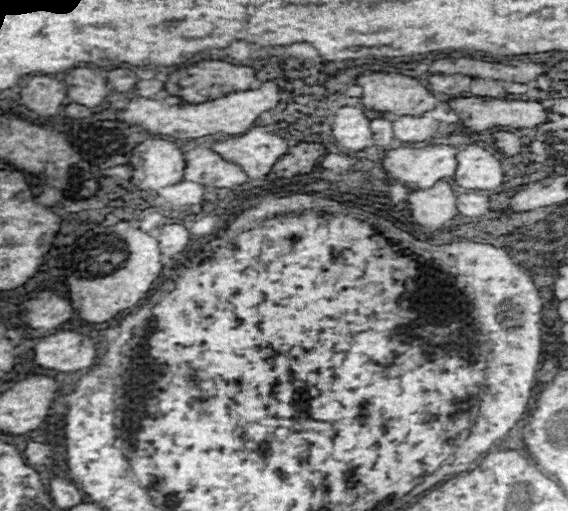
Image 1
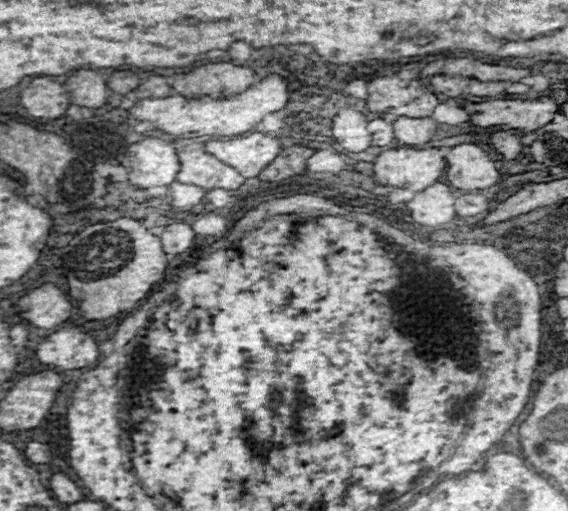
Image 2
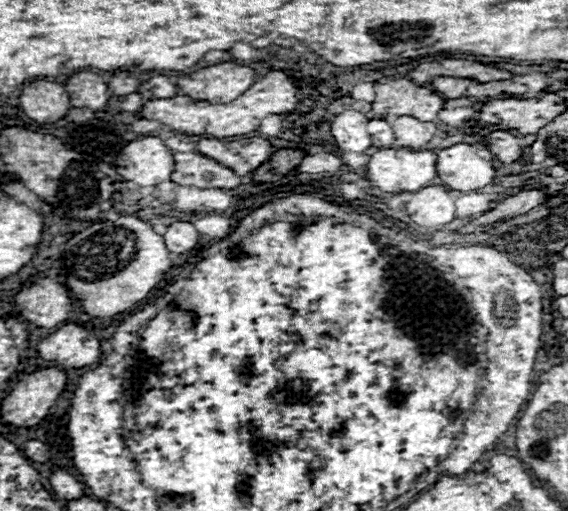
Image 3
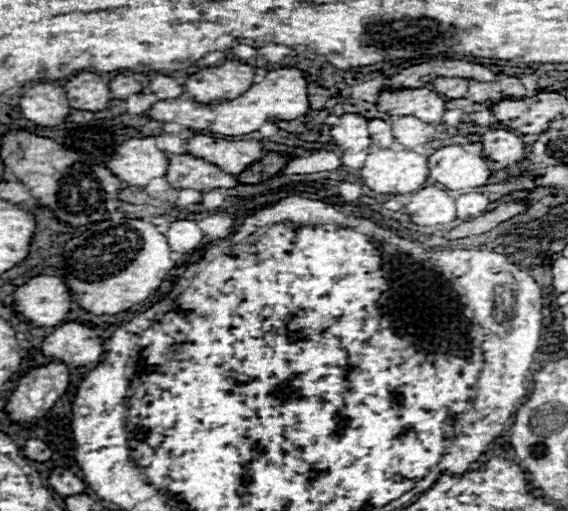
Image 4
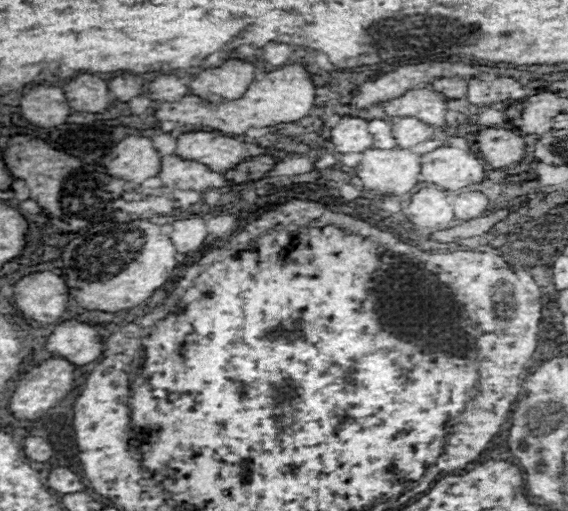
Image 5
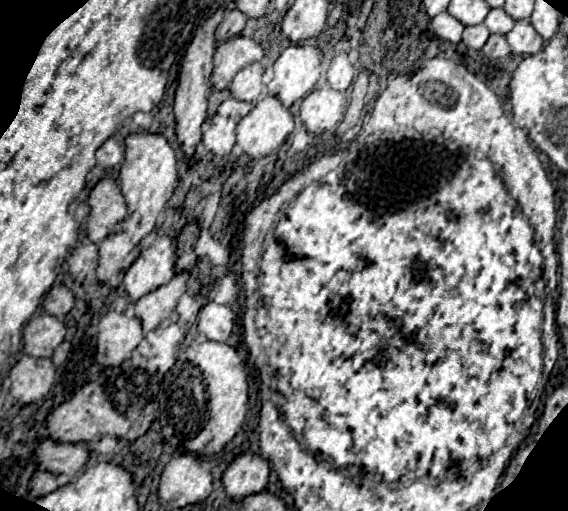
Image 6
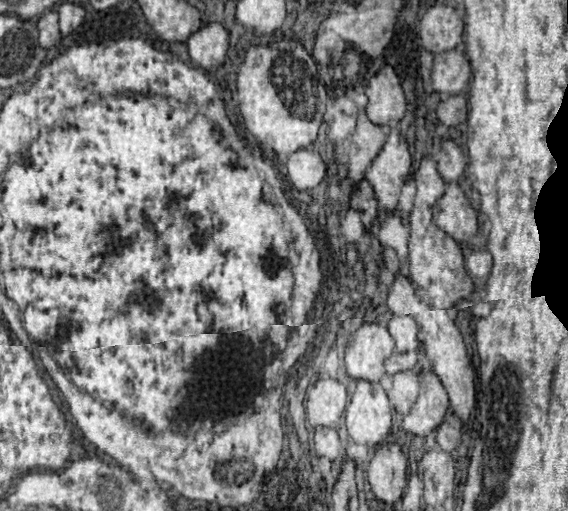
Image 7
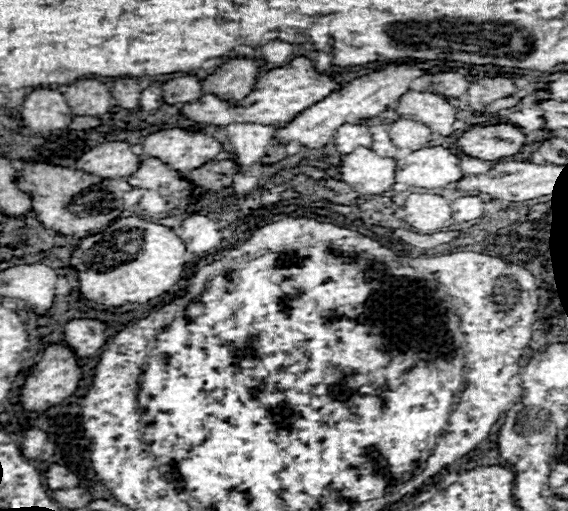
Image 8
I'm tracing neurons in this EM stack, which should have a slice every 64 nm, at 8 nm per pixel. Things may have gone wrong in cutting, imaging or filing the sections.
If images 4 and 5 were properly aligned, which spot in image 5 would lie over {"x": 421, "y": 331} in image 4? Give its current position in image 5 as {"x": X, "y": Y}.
{"x": 421, "y": 331}

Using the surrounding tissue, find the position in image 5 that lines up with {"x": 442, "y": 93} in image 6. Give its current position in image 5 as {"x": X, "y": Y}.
{"x": 506, "y": 302}

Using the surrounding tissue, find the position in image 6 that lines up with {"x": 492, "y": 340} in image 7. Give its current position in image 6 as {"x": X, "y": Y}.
{"x": 147, "y": 87}

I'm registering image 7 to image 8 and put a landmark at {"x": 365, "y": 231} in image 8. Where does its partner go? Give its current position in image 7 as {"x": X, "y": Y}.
{"x": 310, "y": 338}

